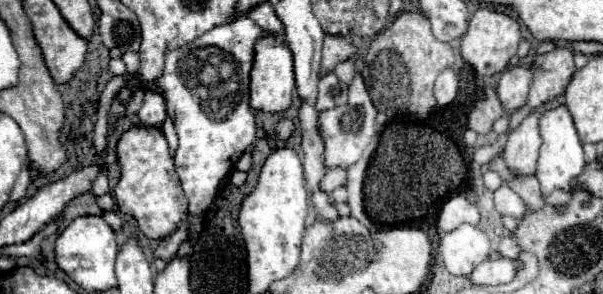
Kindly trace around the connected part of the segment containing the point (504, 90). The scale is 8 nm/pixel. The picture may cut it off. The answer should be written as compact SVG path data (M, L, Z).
M524 65L512 67L500 75L498 97L504 105L504 109L508 109L508 113L514 113L516 109L520 109L526 103L530 81L532 81L530 65L528 67L524 67Z

